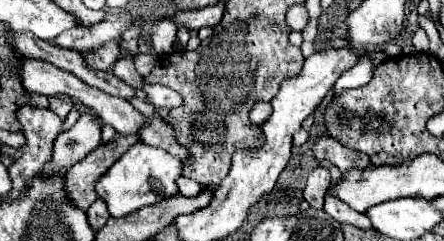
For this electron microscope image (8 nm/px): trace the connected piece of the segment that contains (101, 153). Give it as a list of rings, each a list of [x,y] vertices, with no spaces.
[[[118,135],[110,145],[100,145],[78,165],[70,167],[66,171],[66,193],[72,203],[86,211],[98,199],[94,191],[94,183],[98,181],[98,177],[102,177],[120,159],[120,155],[138,141],[138,135]]]

